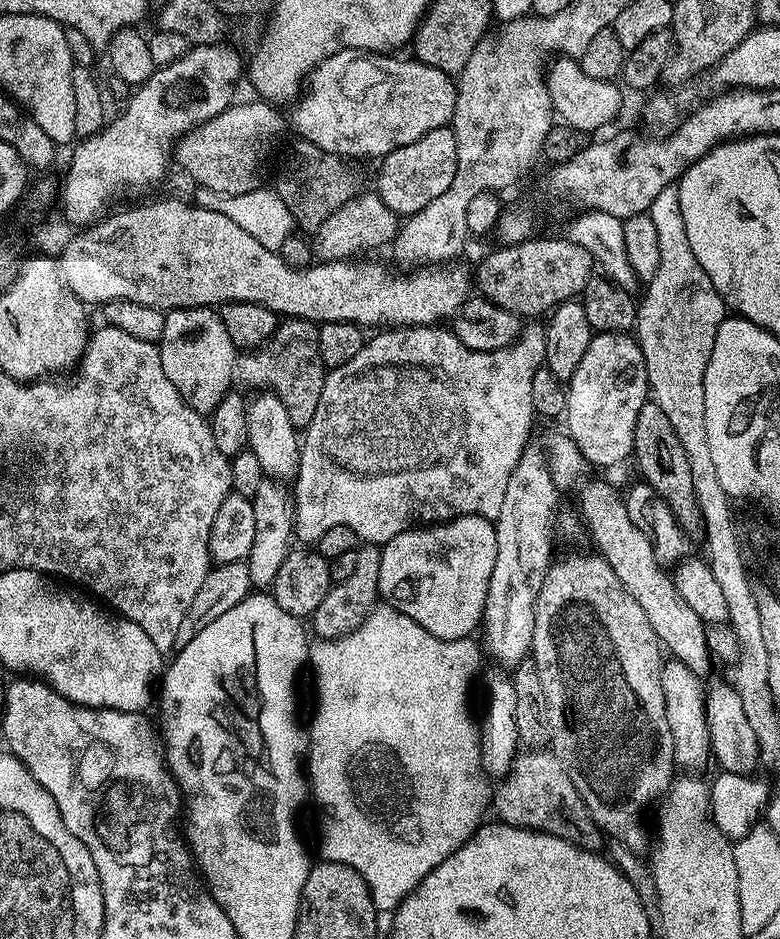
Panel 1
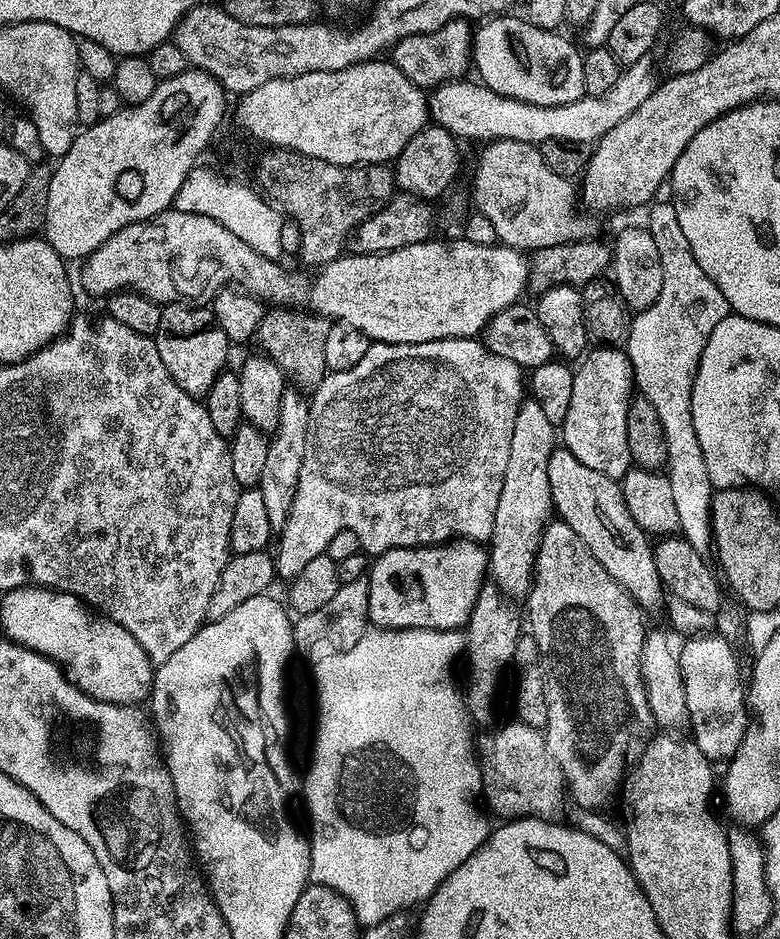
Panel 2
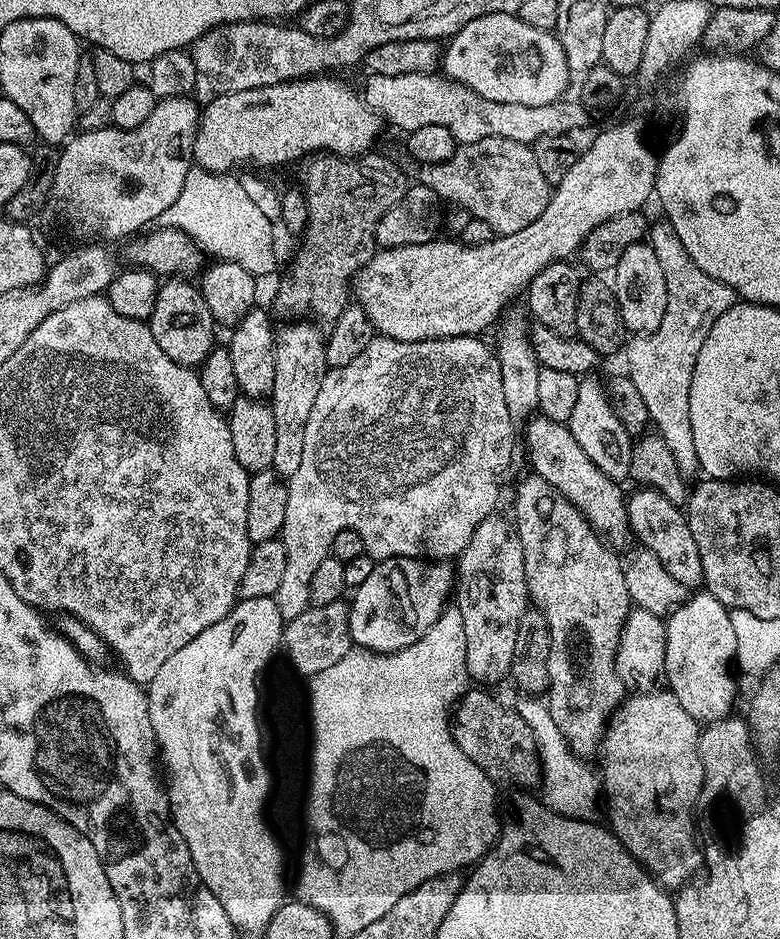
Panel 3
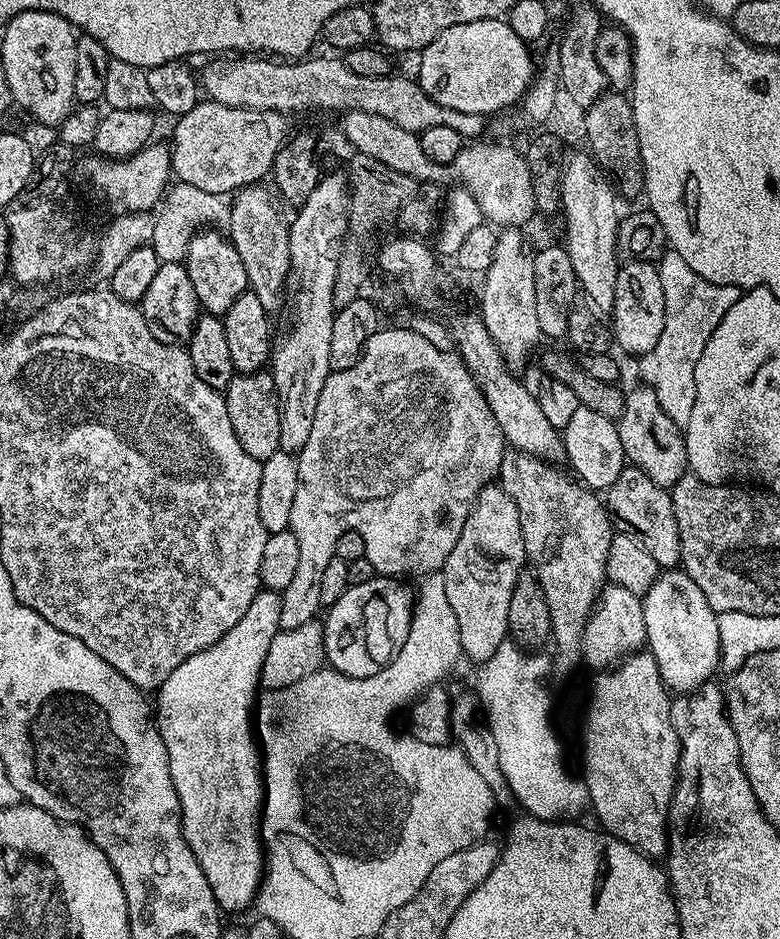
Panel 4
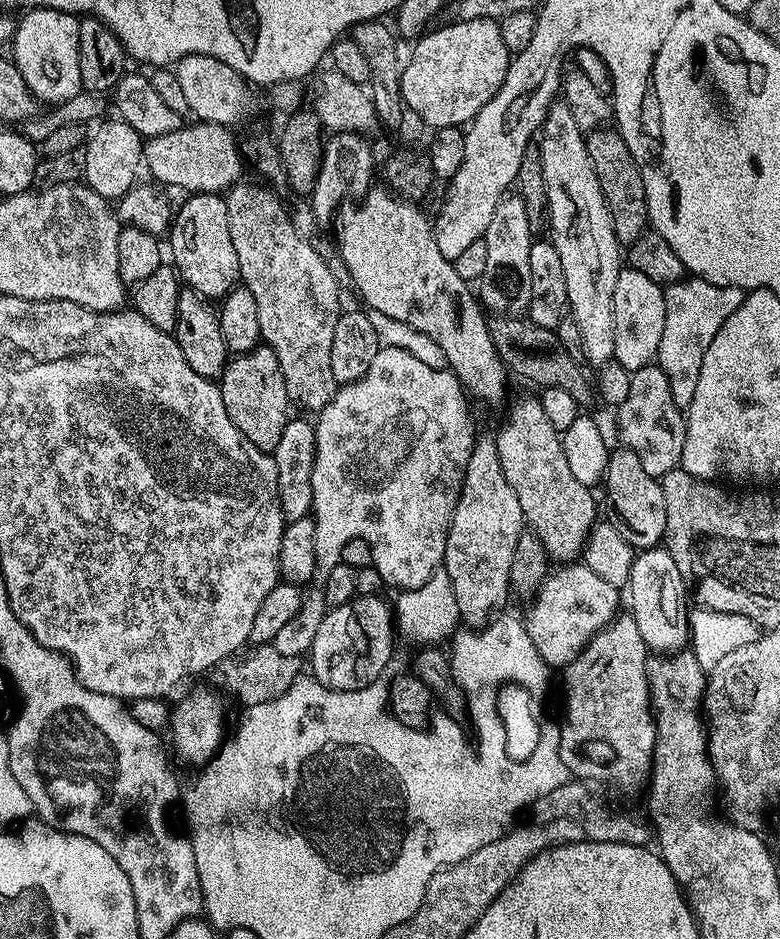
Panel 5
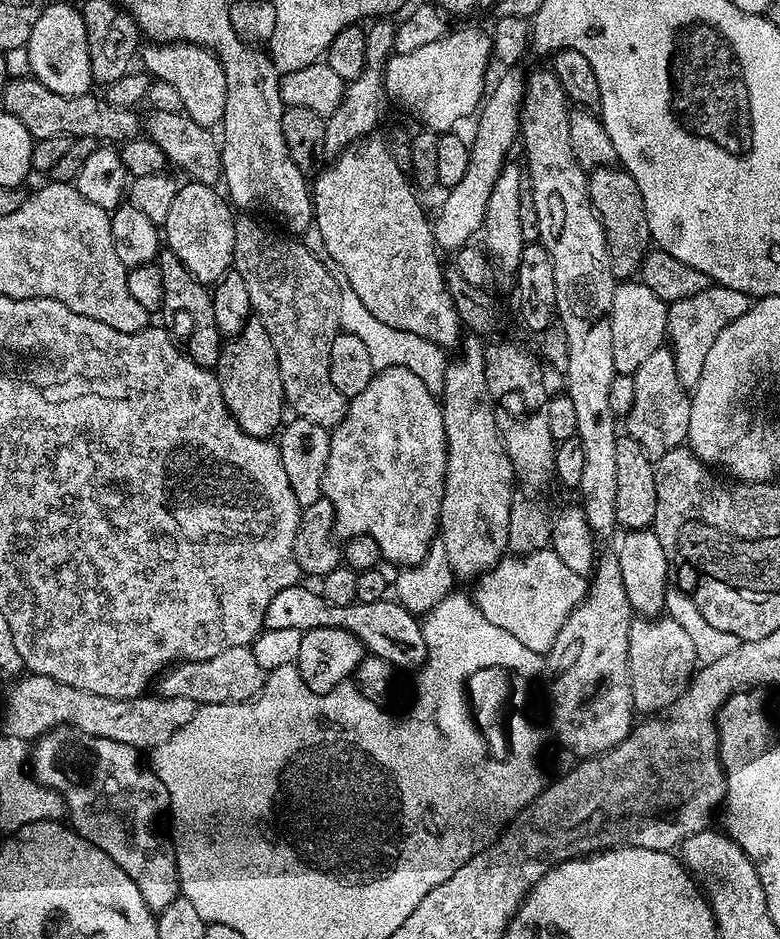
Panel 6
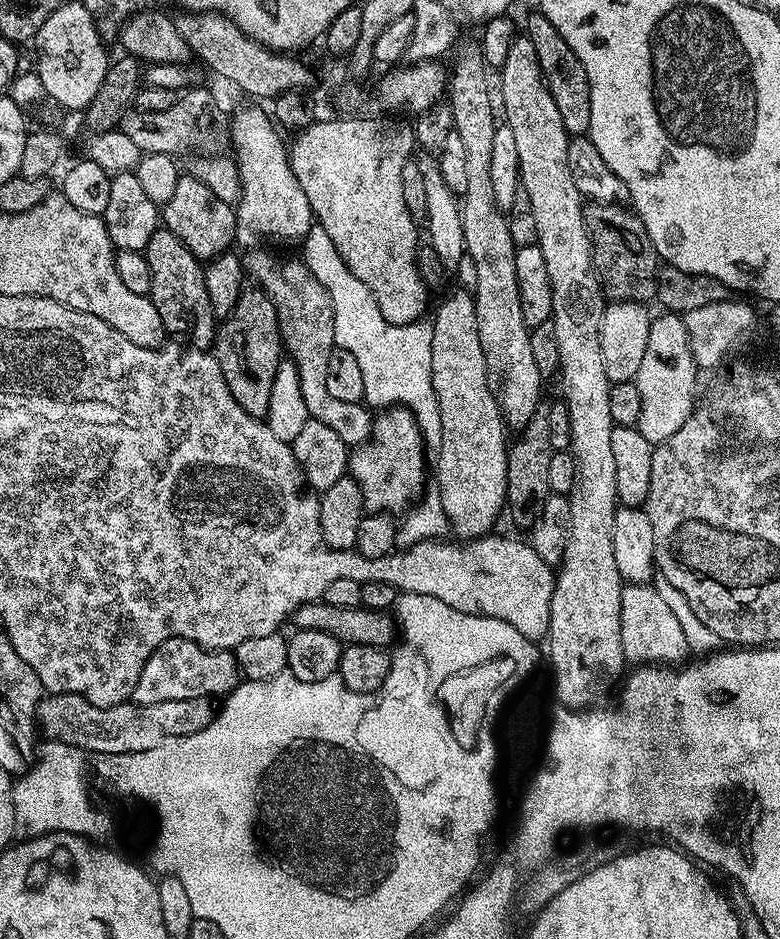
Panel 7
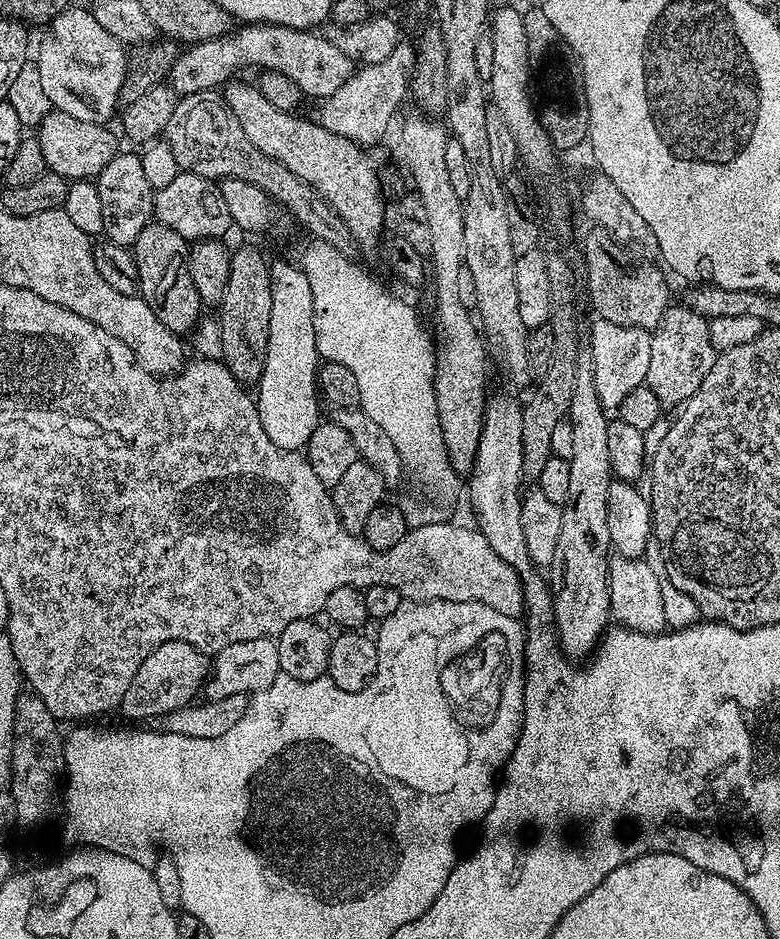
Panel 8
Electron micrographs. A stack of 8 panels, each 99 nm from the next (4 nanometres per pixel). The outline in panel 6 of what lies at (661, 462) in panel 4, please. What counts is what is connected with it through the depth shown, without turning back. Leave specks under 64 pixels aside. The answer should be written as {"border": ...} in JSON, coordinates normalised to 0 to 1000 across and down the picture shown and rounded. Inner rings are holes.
{"border":[[[853,368],[838,373],[823,390],[810,397],[813,403],[813,432],[803,444],[804,463],[817,469],[823,479],[836,488],[844,488],[859,479],[873,476],[881,470],[885,458],[883,419],[869,407],[869,394],[864,390],[864,377],[860,370]]]}

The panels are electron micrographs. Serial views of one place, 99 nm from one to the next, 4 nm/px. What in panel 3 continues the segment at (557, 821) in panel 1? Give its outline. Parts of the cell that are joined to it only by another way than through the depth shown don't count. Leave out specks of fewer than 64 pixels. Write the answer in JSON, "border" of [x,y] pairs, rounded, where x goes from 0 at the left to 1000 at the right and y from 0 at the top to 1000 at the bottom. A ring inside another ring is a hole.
{"border":[[[596,736],[583,747],[577,758],[579,788],[637,836],[663,835],[669,841],[682,841],[695,831],[695,819],[688,801],[687,787],[674,769],[655,753],[629,750],[615,737]]]}

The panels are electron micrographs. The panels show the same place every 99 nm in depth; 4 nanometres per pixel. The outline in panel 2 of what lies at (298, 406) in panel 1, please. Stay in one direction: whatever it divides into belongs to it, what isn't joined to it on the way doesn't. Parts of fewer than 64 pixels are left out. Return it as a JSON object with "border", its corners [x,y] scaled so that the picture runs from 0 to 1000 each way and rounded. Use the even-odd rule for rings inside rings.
{"border":[[[349,326],[340,331],[326,362],[333,365],[332,374],[349,382],[373,408],[374,405],[379,408],[376,410],[403,415],[415,406],[421,396],[418,377],[413,377],[418,370],[418,356],[423,356],[419,337],[406,337],[404,332],[379,326]]]}

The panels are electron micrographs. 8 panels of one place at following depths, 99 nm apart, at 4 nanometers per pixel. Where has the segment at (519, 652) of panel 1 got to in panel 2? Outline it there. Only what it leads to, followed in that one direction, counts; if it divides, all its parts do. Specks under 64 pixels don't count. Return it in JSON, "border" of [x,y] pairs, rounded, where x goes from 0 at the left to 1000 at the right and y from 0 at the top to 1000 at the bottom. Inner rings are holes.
{"border":[[[681,424],[668,426],[667,436],[659,445],[659,462],[654,462],[654,489],[649,492],[644,523],[633,545],[633,563],[626,576],[626,609],[629,619],[654,637],[673,636],[682,625],[688,584],[697,559],[709,544],[700,496],[714,473],[714,457],[700,446],[700,440],[690,432],[690,428]]]}

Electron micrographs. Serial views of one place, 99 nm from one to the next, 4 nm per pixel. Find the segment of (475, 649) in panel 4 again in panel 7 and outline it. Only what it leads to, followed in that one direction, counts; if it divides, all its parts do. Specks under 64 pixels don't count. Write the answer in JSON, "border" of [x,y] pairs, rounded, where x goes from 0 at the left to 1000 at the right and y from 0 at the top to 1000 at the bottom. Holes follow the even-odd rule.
{"border":[[[576,310],[568,316],[571,319],[559,328],[559,341],[553,342],[551,386],[562,441],[567,441],[567,471],[558,482],[564,534],[572,543],[578,570],[599,577],[627,570],[635,563],[631,561],[641,544],[647,544],[654,473],[646,470],[649,453],[623,403],[623,381],[618,377],[618,360],[613,360],[606,312],[583,310]]]}

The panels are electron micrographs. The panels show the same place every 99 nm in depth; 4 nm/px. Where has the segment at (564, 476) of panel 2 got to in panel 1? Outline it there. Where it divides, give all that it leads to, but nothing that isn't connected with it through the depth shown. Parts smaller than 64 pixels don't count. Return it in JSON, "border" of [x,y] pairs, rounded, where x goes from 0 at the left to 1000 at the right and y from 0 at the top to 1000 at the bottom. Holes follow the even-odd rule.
{"border":[[[750,510],[742,517],[744,525],[738,532],[744,536],[741,548],[747,561],[754,561],[754,571],[769,595],[774,596],[782,607],[797,620],[797,624],[823,645],[828,654],[828,662],[838,667],[838,675],[846,681],[847,687],[856,690],[863,700],[873,703],[886,716],[899,722],[906,721],[908,710],[915,707],[914,700],[906,690],[904,670],[905,666],[879,645],[874,633],[869,633],[865,617],[856,613],[853,604],[844,600],[833,577],[813,556],[808,556],[808,547],[803,547],[800,529],[792,523],[788,524],[774,511]],[[750,514],[750,515],[749,515]],[[749,515],[749,517],[747,517]]]}

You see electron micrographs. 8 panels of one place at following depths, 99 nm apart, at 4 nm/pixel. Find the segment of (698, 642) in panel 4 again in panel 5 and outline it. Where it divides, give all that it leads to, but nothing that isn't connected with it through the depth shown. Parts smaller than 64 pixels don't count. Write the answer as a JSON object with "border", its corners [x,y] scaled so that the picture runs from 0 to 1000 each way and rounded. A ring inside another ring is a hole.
{"border":[[[855,583],[828,584],[814,589],[803,635],[810,638],[808,655],[813,662],[818,662],[818,675],[823,675],[832,691],[846,696],[860,696],[873,693],[883,685],[883,649],[877,647],[877,638],[885,635],[885,626]]]}

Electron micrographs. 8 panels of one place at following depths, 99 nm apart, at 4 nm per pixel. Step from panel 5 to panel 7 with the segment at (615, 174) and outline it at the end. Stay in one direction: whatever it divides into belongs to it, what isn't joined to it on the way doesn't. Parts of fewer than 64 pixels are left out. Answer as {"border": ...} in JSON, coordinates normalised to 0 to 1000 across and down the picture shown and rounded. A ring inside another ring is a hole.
{"border":[[[754,215],[749,219],[749,235],[759,259],[762,283],[769,293],[769,304],[774,307],[776,316],[785,322],[840,321],[844,274],[841,264],[833,258],[833,249],[828,249],[828,241],[814,225],[794,217]]]}

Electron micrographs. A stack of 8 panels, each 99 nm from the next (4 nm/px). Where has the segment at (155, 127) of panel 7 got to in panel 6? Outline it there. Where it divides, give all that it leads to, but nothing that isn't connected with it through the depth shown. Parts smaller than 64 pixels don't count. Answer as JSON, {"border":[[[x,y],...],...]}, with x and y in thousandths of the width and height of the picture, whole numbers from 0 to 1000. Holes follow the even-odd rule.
{"border":[[[35,80],[12,84],[4,91],[5,111],[4,118],[23,126],[28,134],[41,144],[42,150],[58,149],[59,147],[74,147],[85,145],[96,147],[99,145],[118,146],[127,151],[163,151],[173,149],[181,144],[182,128],[173,124],[171,116],[153,115],[142,112],[132,101],[112,100],[100,103],[82,103],[62,96],[54,87]]]}

